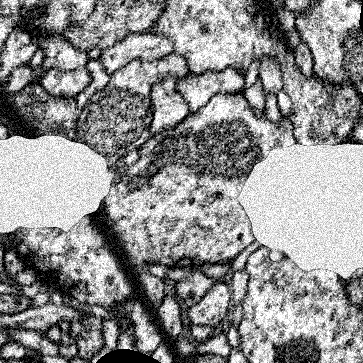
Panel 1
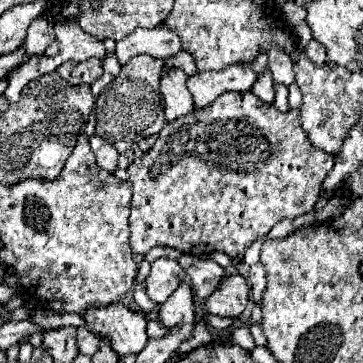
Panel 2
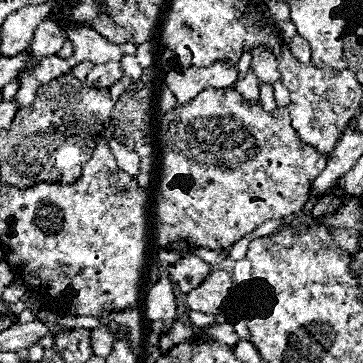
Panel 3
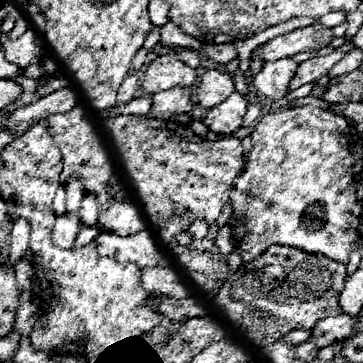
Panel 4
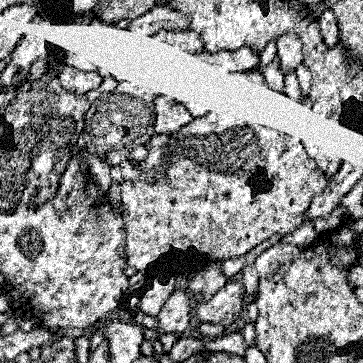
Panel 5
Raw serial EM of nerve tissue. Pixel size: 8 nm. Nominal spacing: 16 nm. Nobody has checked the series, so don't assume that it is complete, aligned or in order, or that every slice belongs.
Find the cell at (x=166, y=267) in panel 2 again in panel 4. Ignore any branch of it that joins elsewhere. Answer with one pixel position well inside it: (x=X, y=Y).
(x=224, y=118)

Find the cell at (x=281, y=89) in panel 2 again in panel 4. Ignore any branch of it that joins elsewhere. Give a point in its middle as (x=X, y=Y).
(x=74, y=196)

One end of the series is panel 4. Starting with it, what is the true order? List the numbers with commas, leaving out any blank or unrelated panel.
4, 5, 1, 3, 2

